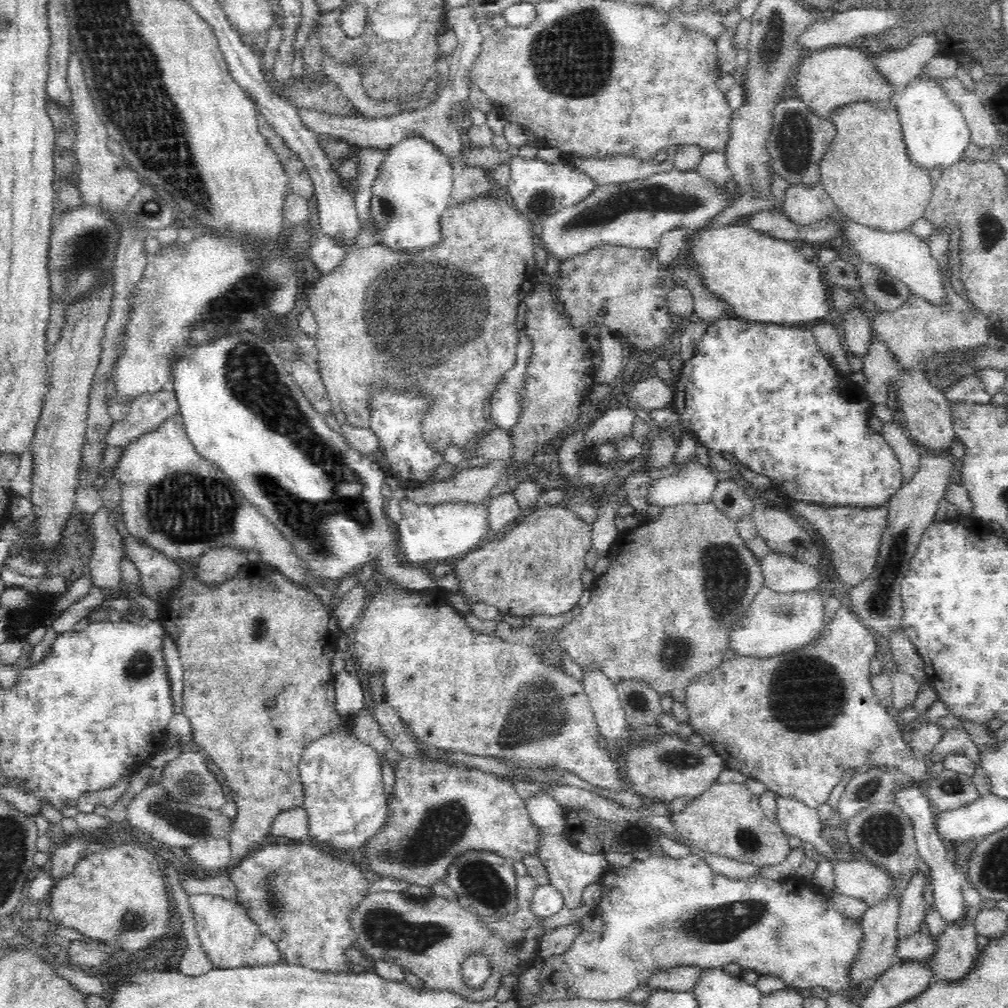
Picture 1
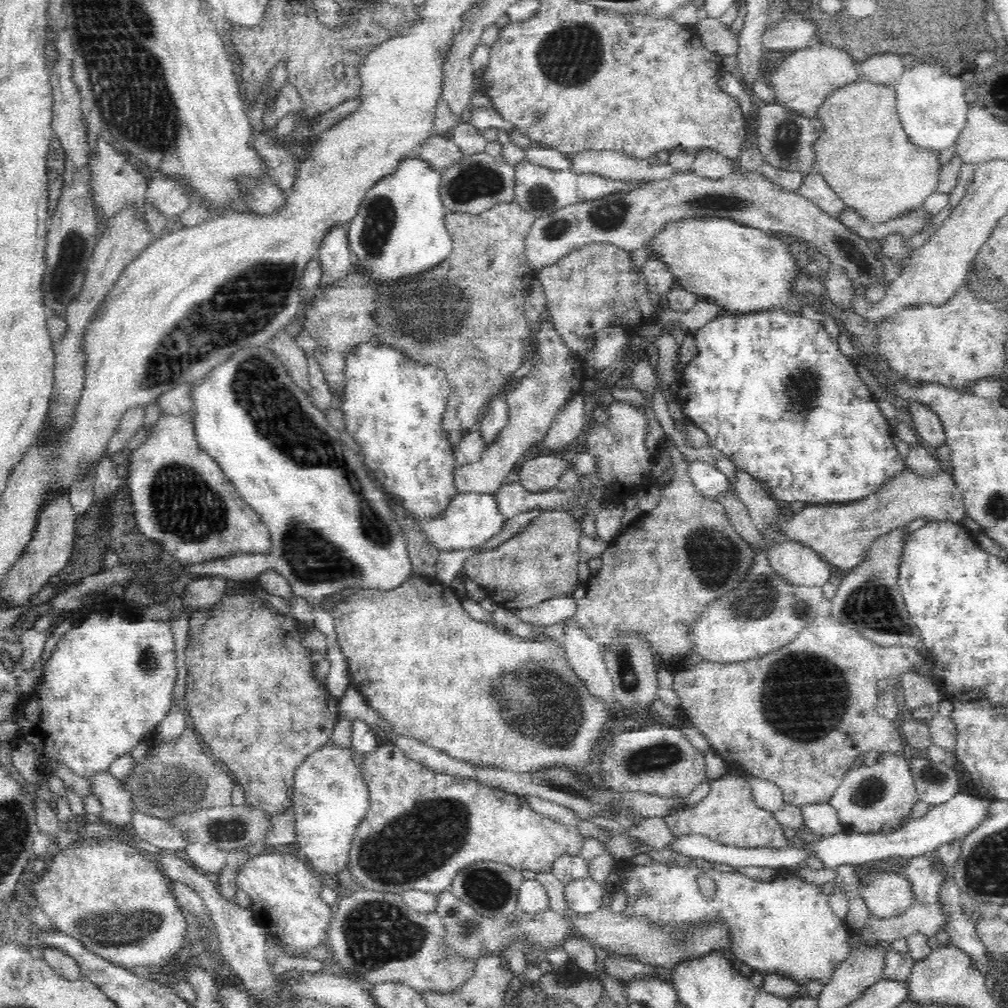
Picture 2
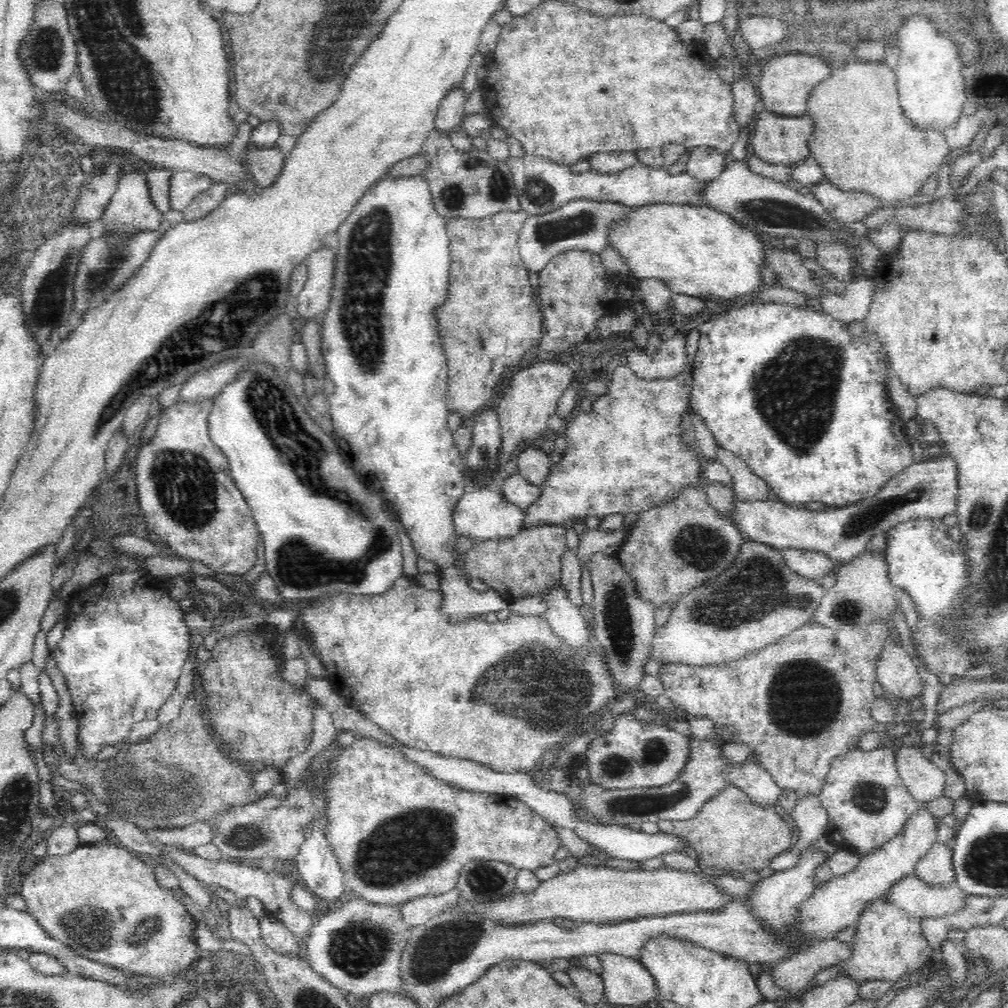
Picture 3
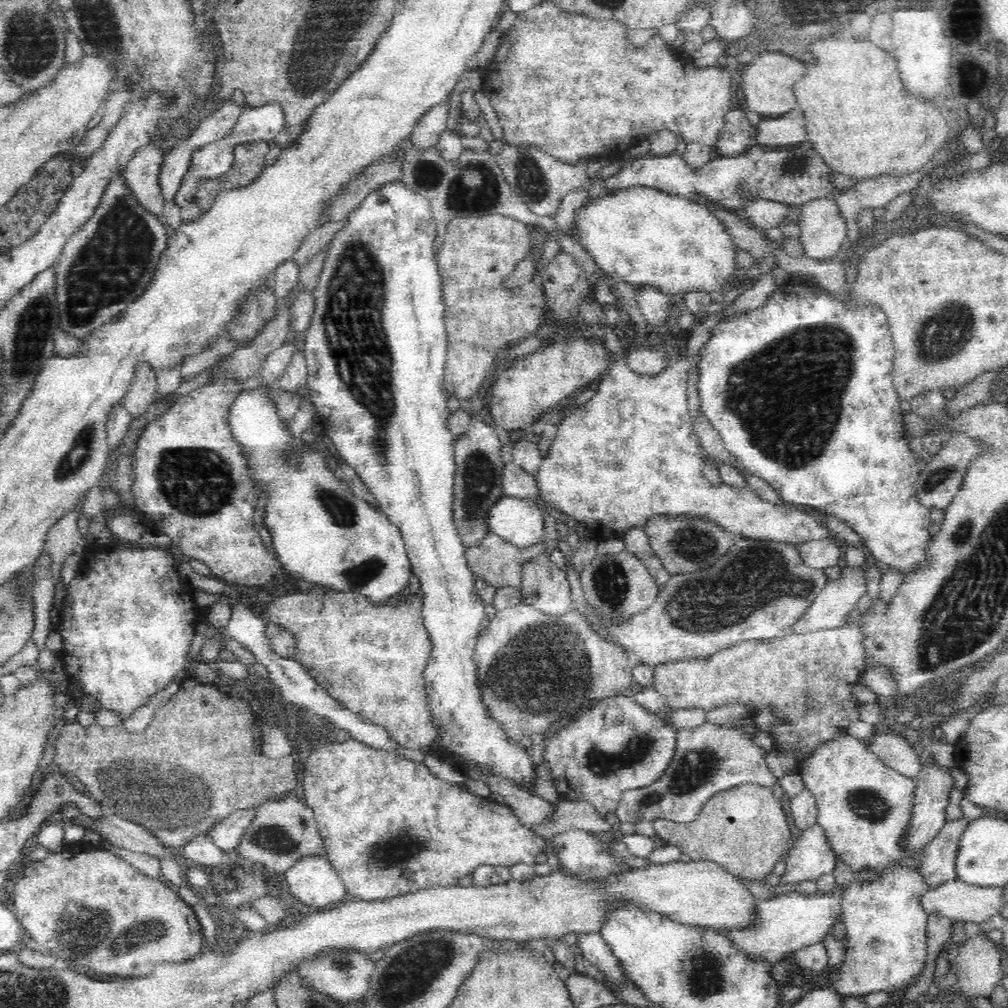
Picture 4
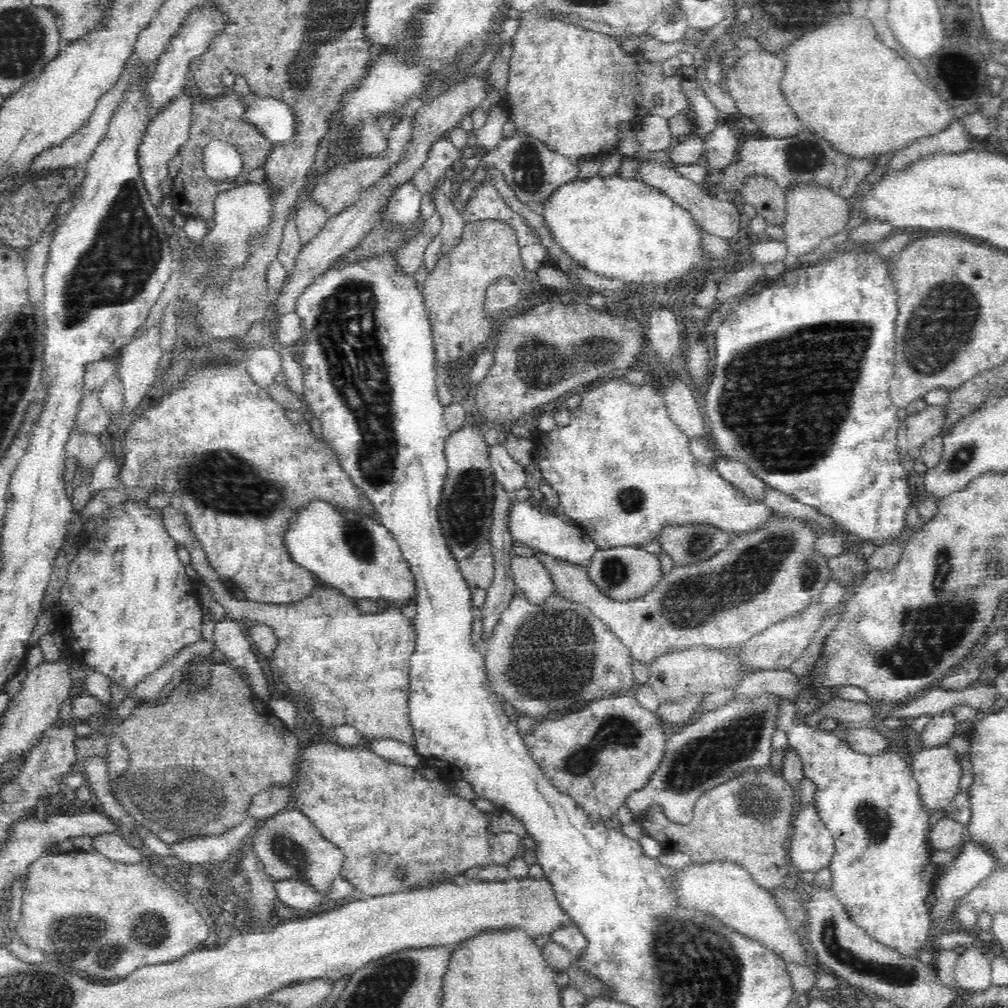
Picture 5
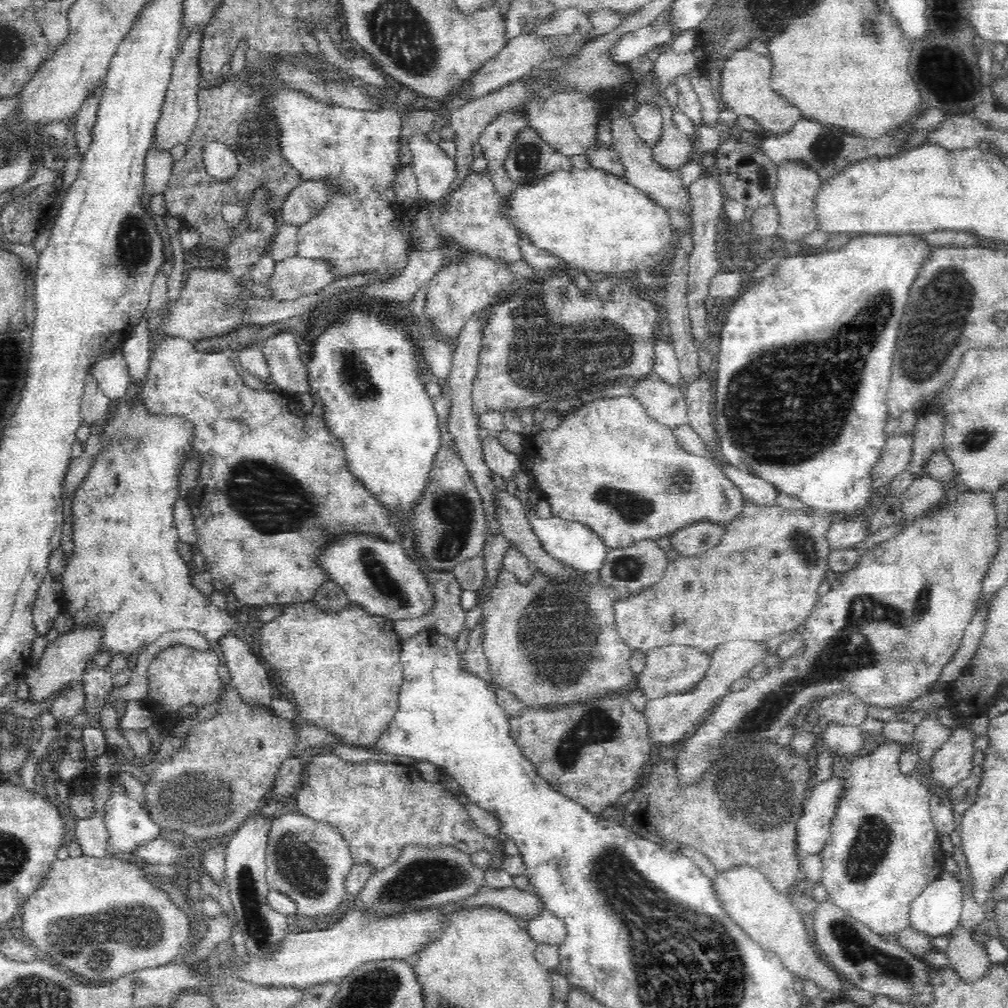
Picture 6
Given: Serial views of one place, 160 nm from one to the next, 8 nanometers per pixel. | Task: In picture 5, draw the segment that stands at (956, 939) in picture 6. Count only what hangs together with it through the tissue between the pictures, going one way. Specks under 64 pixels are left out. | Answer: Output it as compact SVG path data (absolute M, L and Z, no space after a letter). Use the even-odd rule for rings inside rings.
M976 946L959 950L955 962L954 982L963 989L982 992L992 987L991 963L986 954Z

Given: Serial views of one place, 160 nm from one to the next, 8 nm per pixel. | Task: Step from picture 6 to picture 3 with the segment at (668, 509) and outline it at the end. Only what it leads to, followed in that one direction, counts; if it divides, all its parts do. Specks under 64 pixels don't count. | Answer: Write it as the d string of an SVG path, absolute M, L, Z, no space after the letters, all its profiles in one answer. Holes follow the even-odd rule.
M623 361L611 366L607 377L607 391L592 403L590 412L580 412L566 424L562 436L566 440L566 450L562 460L552 464L541 493L526 508L525 528L537 524L562 525L567 519L608 514L640 514L658 508L666 500L678 498L682 490L702 490L707 483L702 475L703 459L696 444L684 439L684 414L690 409L692 393L693 365L684 368L672 378L646 380L638 377ZM943 453L902 470L876 496L844 507L811 511L782 501L740 499L734 494L731 520L744 541L760 542L780 551L794 548L826 552L839 566L860 556L874 536L885 534L904 519L942 518L954 513L958 493L958 463Z

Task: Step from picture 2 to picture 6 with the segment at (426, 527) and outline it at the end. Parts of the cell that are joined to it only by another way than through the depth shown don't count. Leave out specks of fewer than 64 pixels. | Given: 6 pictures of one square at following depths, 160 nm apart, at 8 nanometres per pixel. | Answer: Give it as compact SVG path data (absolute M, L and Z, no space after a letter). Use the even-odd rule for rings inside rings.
M526 509L526 516L545 552L556 561L572 569L593 575L604 567L611 548L600 539L596 532L590 530L590 527L581 522L566 521L558 517L541 518L536 510L529 512L529 509Z

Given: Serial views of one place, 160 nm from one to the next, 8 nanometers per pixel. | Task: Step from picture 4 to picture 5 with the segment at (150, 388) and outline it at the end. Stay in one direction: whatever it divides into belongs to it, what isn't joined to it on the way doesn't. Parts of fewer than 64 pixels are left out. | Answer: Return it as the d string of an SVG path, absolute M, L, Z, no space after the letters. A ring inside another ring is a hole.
M155 322L141 329L137 338L127 344L120 354L122 361L119 374L124 383L125 398L121 414L131 413L139 406L158 376L156 368L162 357L161 330L162 322Z

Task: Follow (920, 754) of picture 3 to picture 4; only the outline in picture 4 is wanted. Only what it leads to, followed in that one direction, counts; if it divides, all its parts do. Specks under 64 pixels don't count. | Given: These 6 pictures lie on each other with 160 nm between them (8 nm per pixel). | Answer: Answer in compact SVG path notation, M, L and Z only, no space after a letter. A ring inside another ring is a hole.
M876 733L866 743L867 749L882 762L902 774L910 775L915 780L921 767L920 749L908 745L902 736L890 733Z

